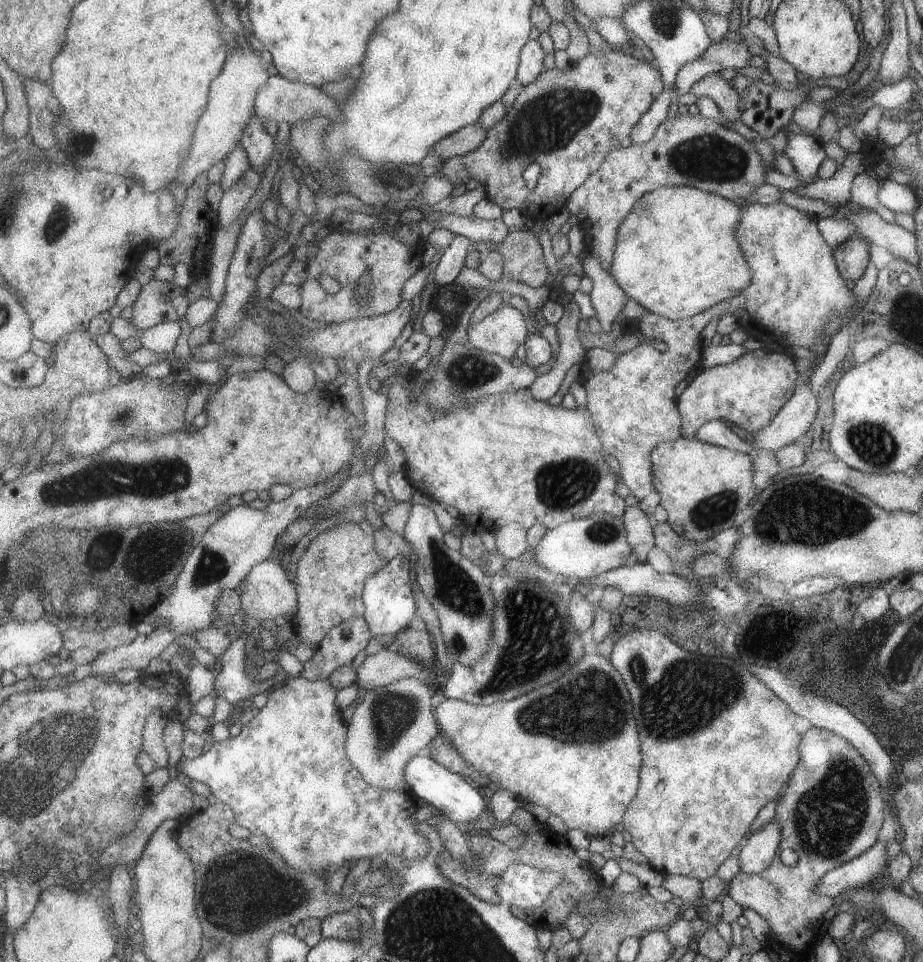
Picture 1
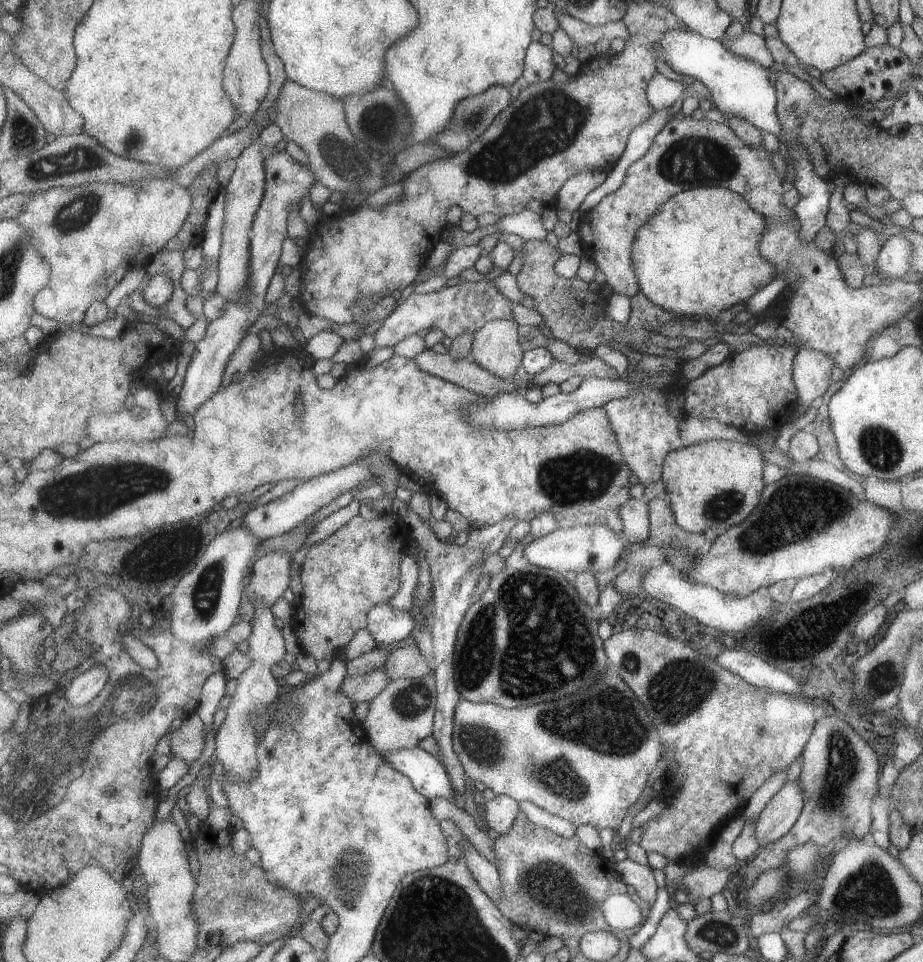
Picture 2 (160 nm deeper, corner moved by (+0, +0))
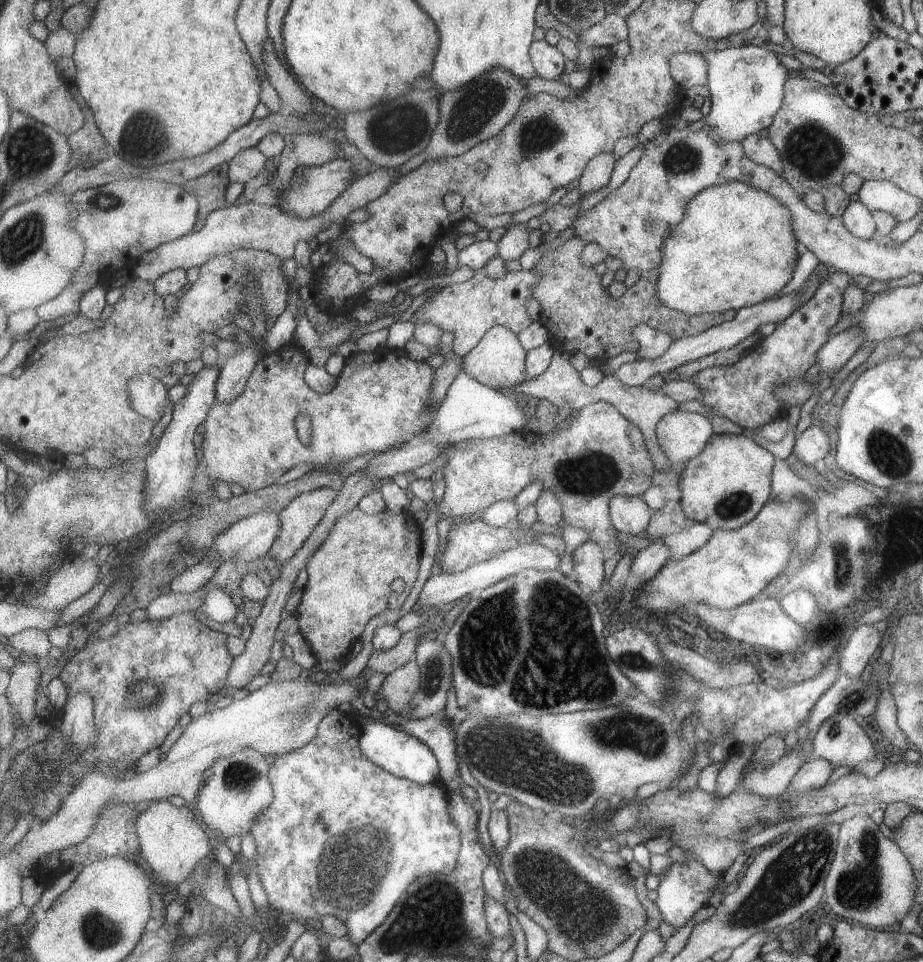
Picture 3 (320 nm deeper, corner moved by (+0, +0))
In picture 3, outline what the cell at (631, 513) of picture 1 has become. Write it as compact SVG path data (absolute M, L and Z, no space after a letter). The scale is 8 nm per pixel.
M614 496L609 500L611 524L622 533L642 537L651 513L641 496Z

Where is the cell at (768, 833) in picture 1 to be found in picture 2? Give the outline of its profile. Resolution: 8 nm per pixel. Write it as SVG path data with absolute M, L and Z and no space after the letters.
M797 779L785 781L781 790L765 804L765 808L761 810L756 820L754 836L758 841L758 847L765 847L767 844L773 843L777 838L784 836L791 829L803 807L803 794L801 790Z

